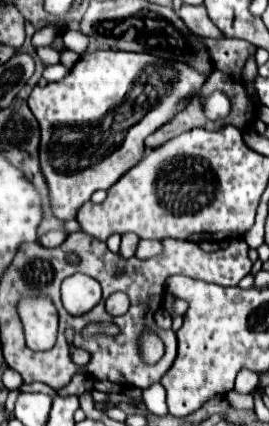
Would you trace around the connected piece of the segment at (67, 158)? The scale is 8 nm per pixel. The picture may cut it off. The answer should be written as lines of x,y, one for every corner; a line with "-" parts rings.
108,49
80,57
62,81
48,83
46,87
36,85
28,97
28,107
40,125
40,169
48,185
54,217
62,221
74,219
74,213
90,201
94,191
110,189
132,169
144,155
144,139
172,121
194,95
200,97
208,75
182,61
166,61
152,53

